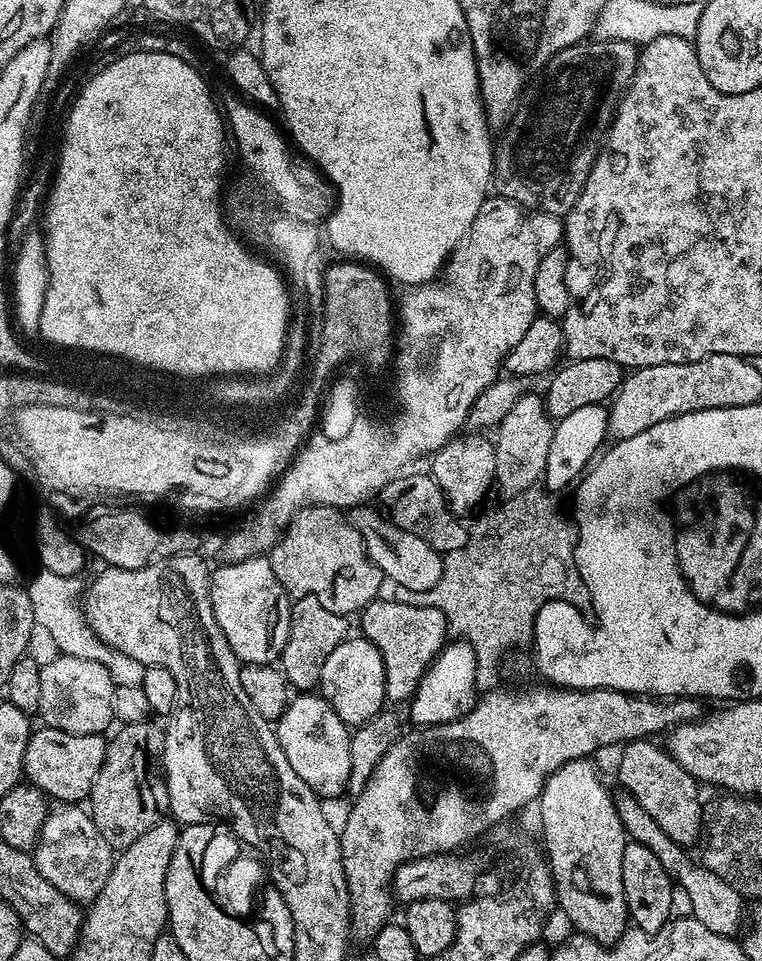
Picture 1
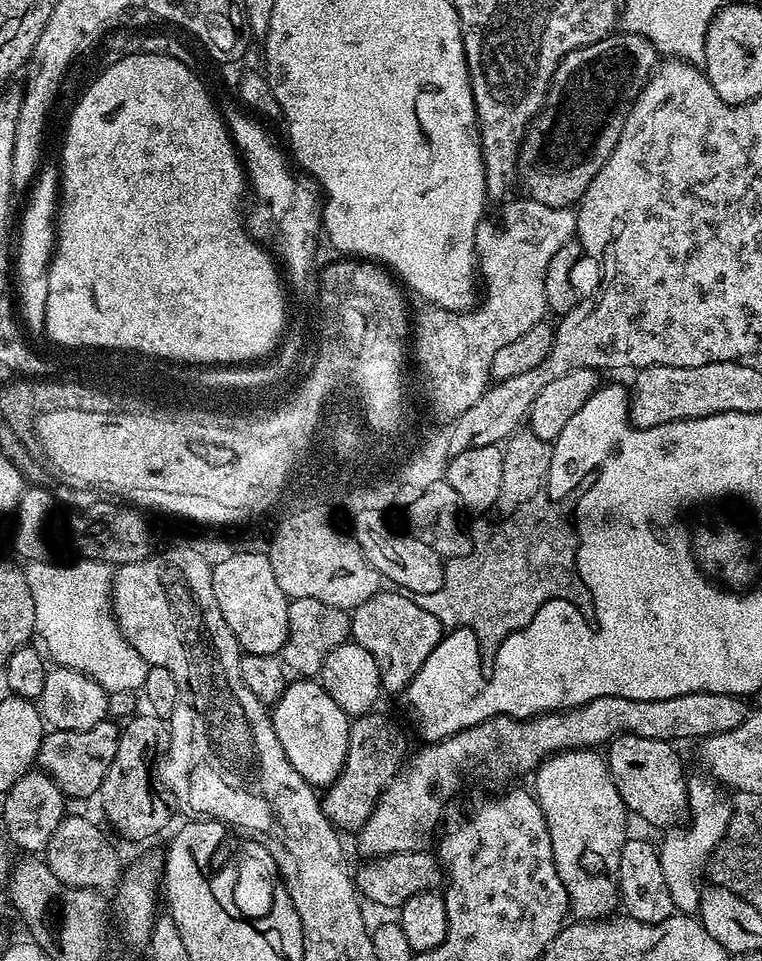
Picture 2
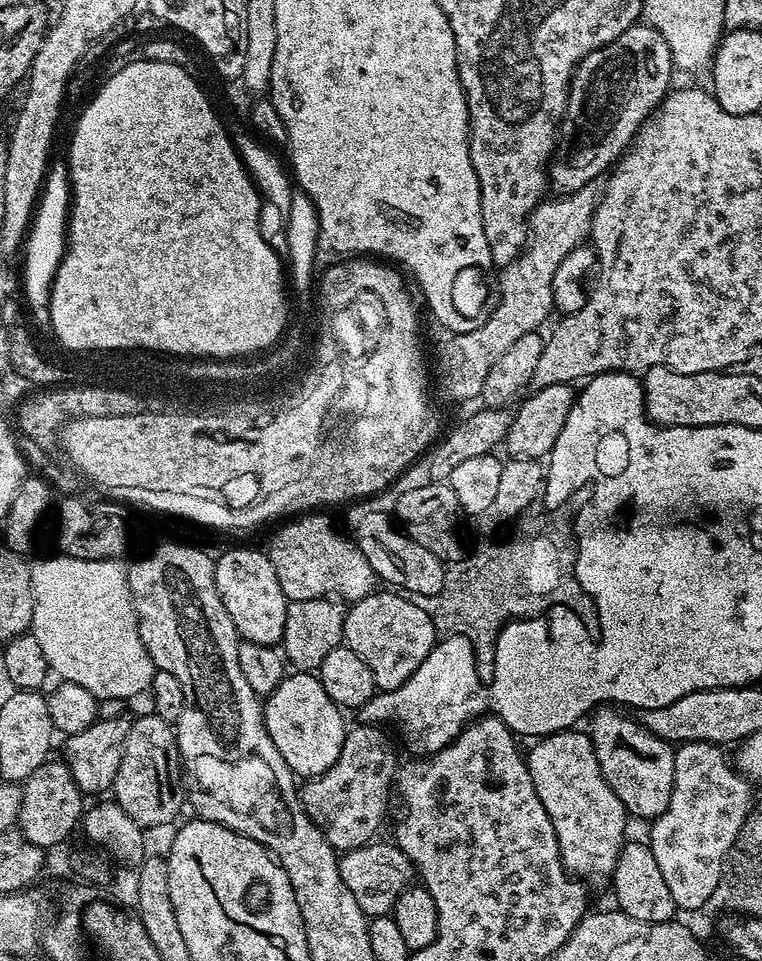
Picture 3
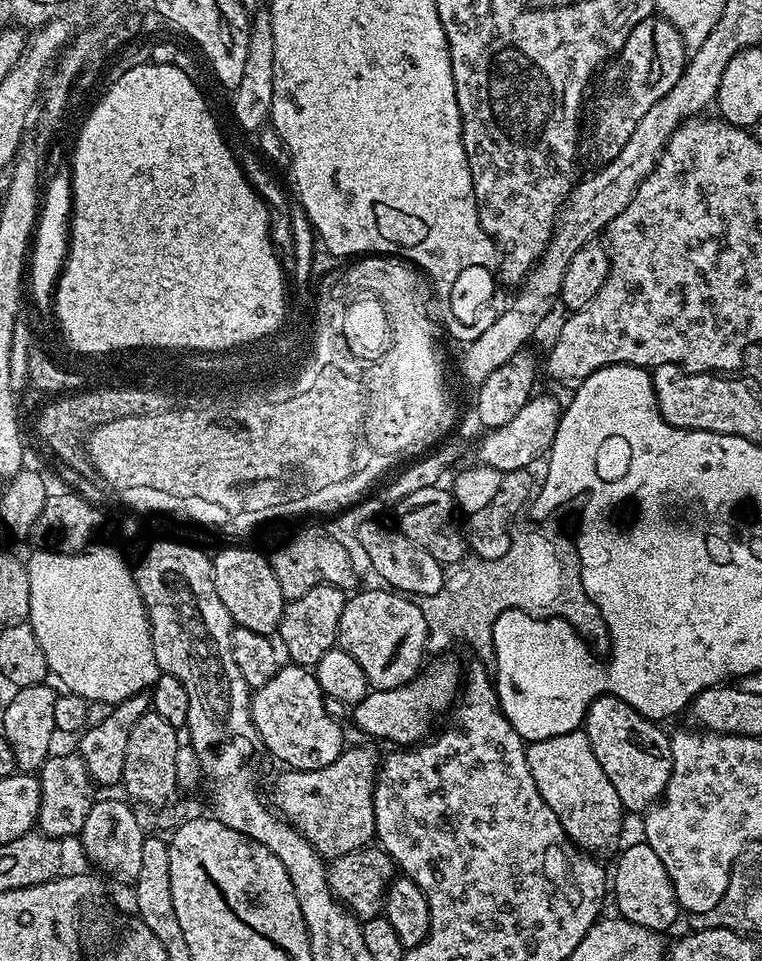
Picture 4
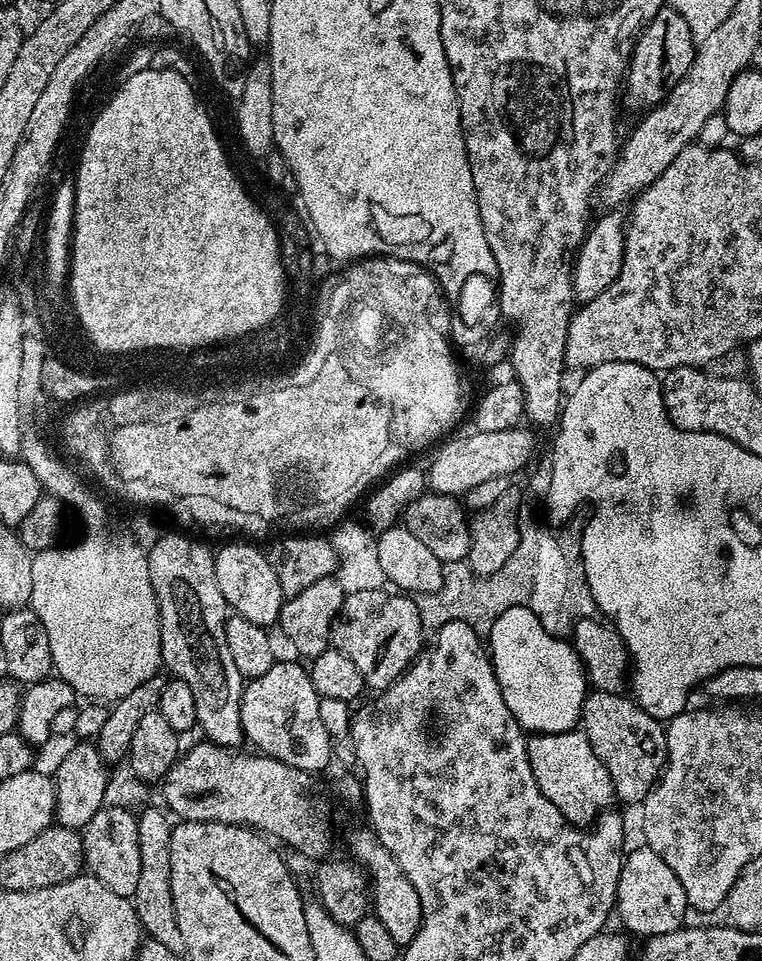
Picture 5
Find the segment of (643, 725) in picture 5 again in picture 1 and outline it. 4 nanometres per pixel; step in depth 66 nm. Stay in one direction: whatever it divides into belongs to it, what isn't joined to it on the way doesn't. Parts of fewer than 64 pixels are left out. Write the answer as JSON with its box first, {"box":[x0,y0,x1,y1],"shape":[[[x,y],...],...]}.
{"box":[616,739,705,846],"shape":[[[651,739],[629,740],[619,749],[619,752],[620,765],[616,768],[617,774],[620,775],[619,787],[636,799],[638,806],[642,806],[642,810],[646,810],[646,814],[650,814],[650,818],[654,818],[654,822],[662,826],[662,830],[674,843],[689,846],[688,844],[694,843],[696,839],[699,841],[705,831],[704,804],[702,799],[700,800],[702,788],[696,779],[668,753],[667,747],[660,745],[659,748]]]}

